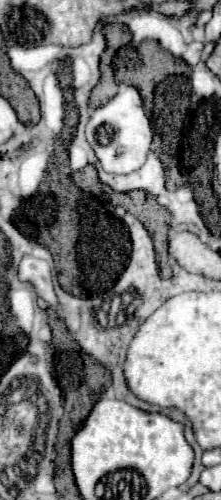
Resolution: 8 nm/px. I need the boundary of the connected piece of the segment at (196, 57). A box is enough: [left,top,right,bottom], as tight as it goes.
[183,41,203,67]

